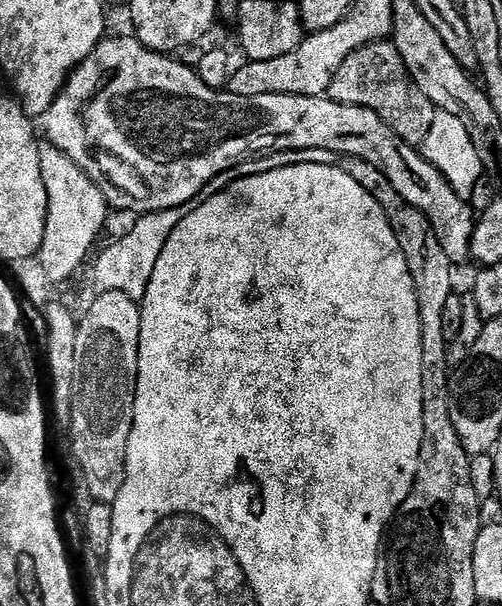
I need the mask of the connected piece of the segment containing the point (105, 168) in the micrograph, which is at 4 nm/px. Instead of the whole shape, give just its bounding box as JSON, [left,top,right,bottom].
[43,36,475,267]

